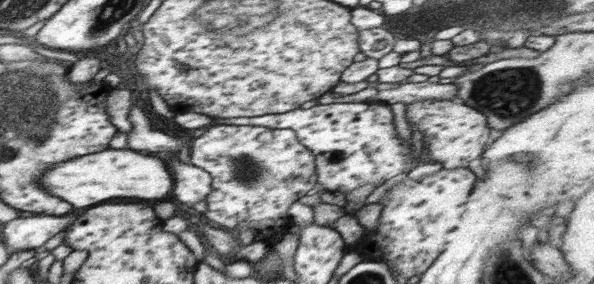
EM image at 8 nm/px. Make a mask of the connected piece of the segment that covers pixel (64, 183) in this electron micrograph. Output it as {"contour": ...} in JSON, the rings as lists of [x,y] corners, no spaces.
{"contour":[[[103,150],[72,160],[53,164],[43,172],[39,183],[45,191],[70,202],[74,208],[94,206],[112,198],[138,198],[138,200],[164,200],[172,192],[172,174],[160,158],[146,156],[134,150]]]}

